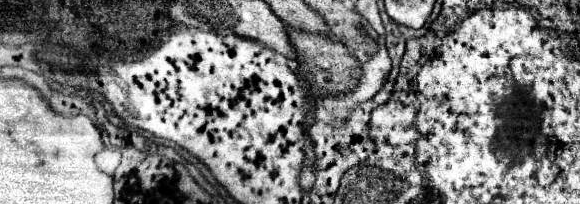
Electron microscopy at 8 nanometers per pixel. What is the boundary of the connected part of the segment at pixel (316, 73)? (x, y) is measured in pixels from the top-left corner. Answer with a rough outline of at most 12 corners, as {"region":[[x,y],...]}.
{"region":[[289,29],[315,93],[351,89],[359,61],[341,41]]}

